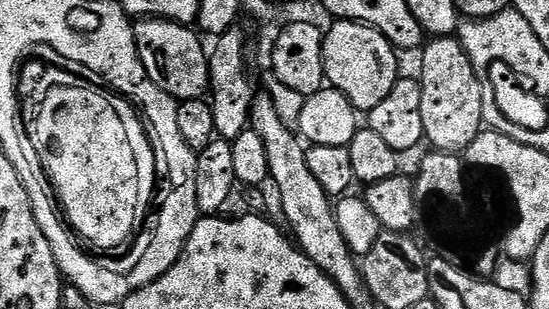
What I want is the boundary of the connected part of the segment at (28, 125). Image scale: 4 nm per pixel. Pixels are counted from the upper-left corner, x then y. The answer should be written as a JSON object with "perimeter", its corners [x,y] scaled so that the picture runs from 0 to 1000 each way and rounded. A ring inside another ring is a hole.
{"perimeter":[[[77,159],[67,172],[71,175],[71,197],[84,217],[73,220],[62,243],[62,285],[56,288],[55,311],[51,311],[49,320],[46,311],[44,330],[40,333],[40,392],[44,417],[51,430],[51,443],[62,472],[62,492],[69,502],[69,537],[80,557],[82,576],[87,583],[89,602],[95,608],[97,628],[109,660],[109,680],[122,725],[126,725],[144,764],[149,757],[175,809],[200,812],[202,832],[215,838],[222,825],[220,799],[257,741],[259,718],[266,709],[266,680],[273,670],[273,641],[281,631],[281,515],[284,528],[282,466],[270,434],[268,401],[255,382],[253,362],[235,320],[224,320],[220,307],[195,288],[191,278],[171,282],[171,269],[164,269],[162,236],[144,236],[135,223],[120,223],[128,230],[111,230],[106,214],[115,214],[117,194],[109,172],[102,172],[89,159]]]}

